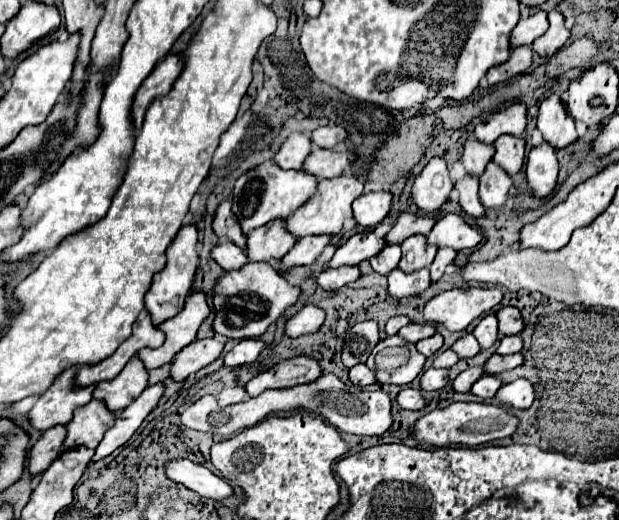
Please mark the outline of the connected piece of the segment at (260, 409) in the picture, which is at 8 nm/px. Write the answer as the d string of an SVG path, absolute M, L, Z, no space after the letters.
M333 373L321 375L313 383L301 383L301 385L287 387L287 389L267 389L259 397L251 397L245 403L235 403L235 405L227 405L227 407L221 407L213 395L205 395L199 401L195 401L187 411L183 411L181 423L189 429L195 429L195 431L233 435L241 429L247 429L247 427L263 421L269 413L285 413L285 411L295 411L295 409L303 409L303 411L321 415L339 431L353 433L353 435L381 435L393 423L391 399L387 393L361 391L355 385L347 387Z

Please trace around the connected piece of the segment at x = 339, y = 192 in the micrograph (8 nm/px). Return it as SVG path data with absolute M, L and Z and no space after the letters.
M341 175L333 179L321 179L319 181L319 195L309 199L309 203L301 205L293 215L287 217L287 227L295 237L305 237L305 235L337 235L343 227L345 219L353 217L351 203L365 193L365 183L359 177L353 175Z

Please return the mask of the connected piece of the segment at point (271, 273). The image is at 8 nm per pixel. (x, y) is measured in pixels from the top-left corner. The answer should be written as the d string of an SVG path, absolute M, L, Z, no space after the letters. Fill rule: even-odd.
M247 263L239 271L227 271L215 285L215 333L227 339L253 339L261 337L271 323L275 323L283 311L297 303L301 289L283 279L271 263Z

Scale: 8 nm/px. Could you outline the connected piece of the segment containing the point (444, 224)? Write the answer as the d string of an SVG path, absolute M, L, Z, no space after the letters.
M445 215L441 217L435 227L431 229L431 233L427 235L427 243L429 245L437 245L437 247L451 247L455 251L459 249L473 249L479 245L481 241L481 233L471 227L469 223L465 223L459 215Z

